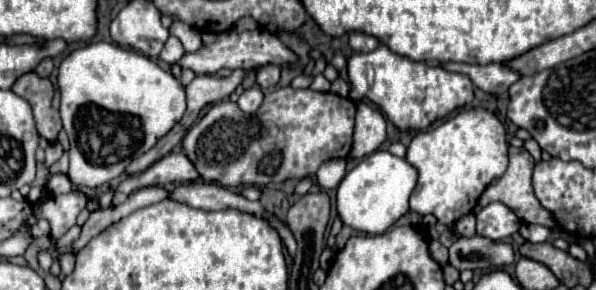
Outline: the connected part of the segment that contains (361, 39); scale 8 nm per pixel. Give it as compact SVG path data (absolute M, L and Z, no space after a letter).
M351 33L349 35L349 45L357 53L369 53L379 45L379 41L371 35L365 35L365 33Z

